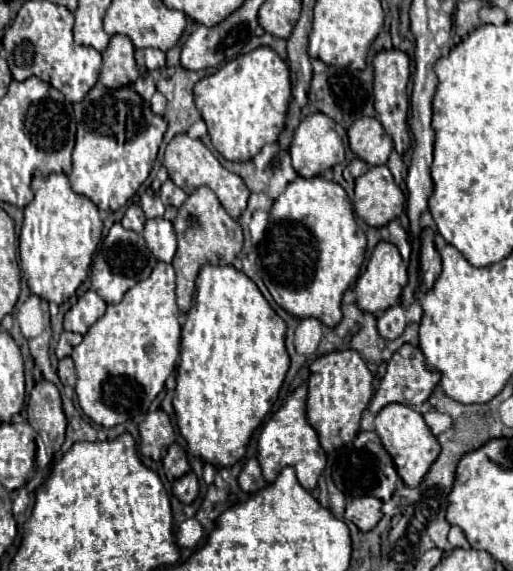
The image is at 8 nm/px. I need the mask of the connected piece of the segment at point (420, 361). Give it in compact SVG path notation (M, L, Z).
M403 344L403 346L393 354L393 358L387 362L387 372L385 372L385 376L381 378L379 390L375 392L369 410L371 410L373 414L377 414L383 406L391 404L391 402L405 404L405 406L421 406L421 404L431 396L431 392L433 392L433 388L437 386L439 378L441 378L439 372L427 368L425 356L421 354L419 346Z

